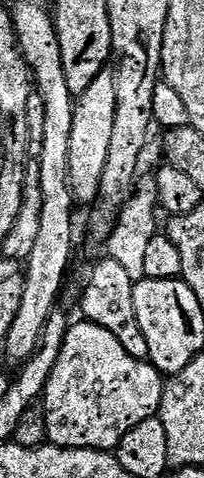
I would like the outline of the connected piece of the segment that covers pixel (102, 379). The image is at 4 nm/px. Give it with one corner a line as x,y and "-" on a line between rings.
84,319
78,322
68,326
61,354
44,389
48,444
113,451
131,427
158,416
165,381
154,365
127,355
111,331

